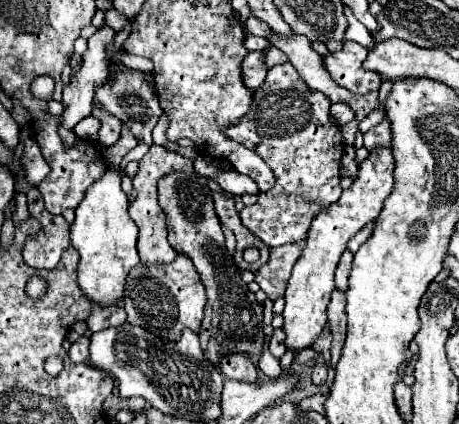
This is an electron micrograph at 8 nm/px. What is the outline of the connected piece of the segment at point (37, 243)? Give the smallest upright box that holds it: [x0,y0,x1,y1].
[25,187,71,269]

